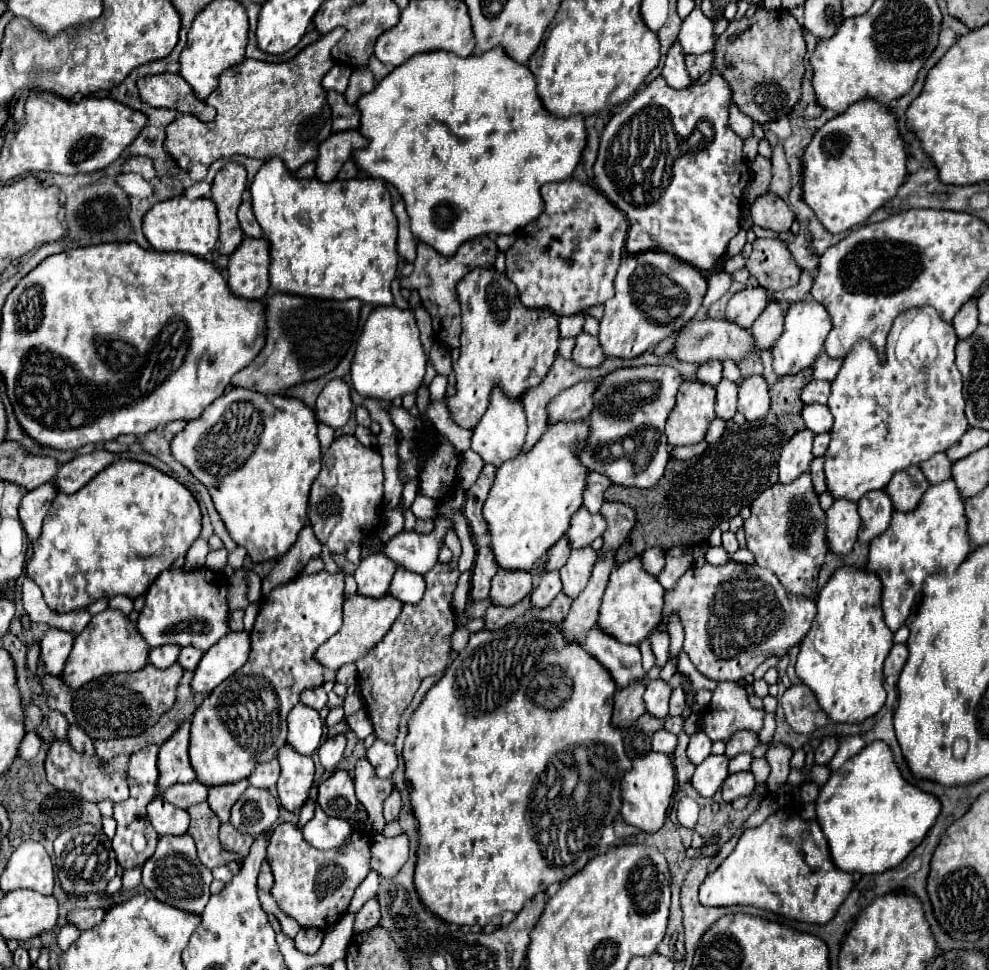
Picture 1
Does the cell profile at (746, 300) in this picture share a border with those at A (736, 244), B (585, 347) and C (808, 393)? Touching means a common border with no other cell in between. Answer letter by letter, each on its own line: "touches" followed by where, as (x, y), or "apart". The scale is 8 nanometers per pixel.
A: apart
B: apart
C: apart

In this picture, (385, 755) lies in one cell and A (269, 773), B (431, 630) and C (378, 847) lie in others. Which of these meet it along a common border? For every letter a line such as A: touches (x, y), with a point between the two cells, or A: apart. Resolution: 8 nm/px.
A: apart
B: touches (385, 741)
C: apart

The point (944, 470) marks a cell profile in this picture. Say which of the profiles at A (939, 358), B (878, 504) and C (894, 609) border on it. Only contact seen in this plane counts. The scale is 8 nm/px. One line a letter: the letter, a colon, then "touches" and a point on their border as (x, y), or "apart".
A: touches (931, 456)
B: apart
C: touches (940, 483)

